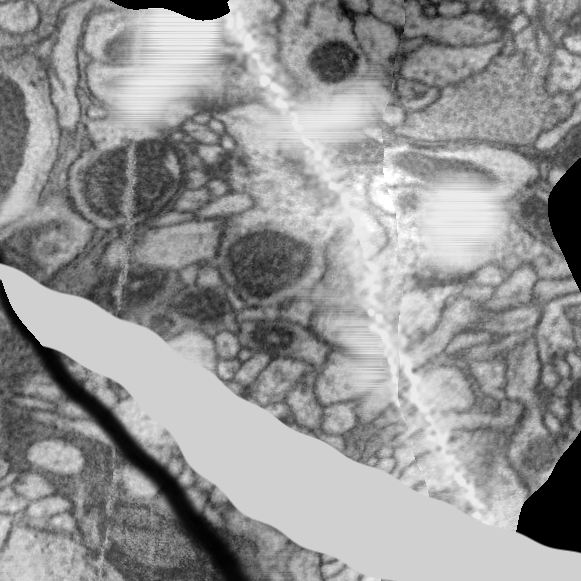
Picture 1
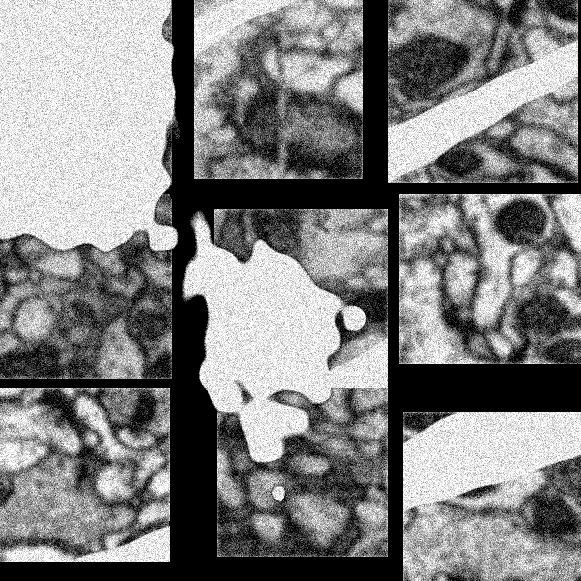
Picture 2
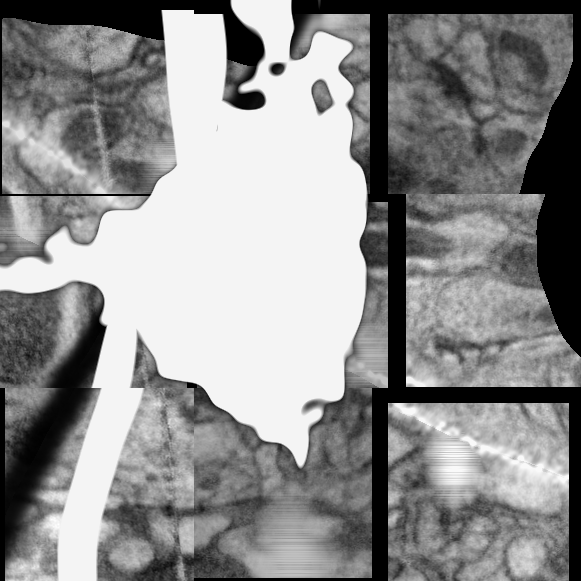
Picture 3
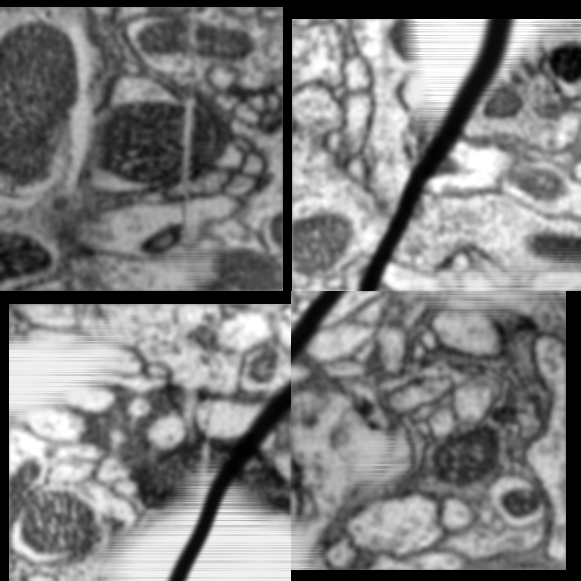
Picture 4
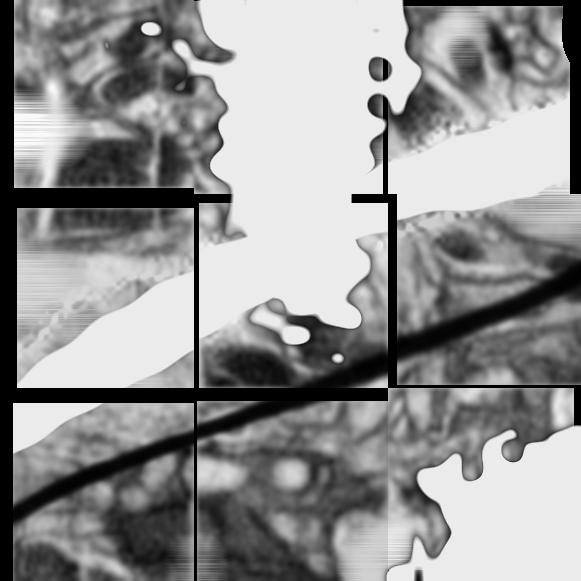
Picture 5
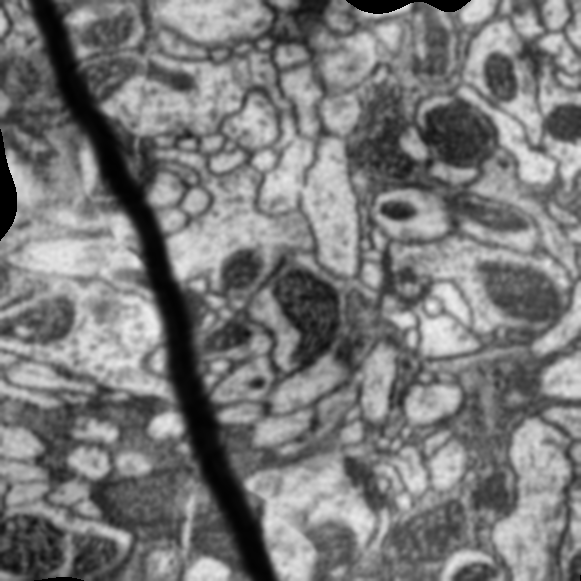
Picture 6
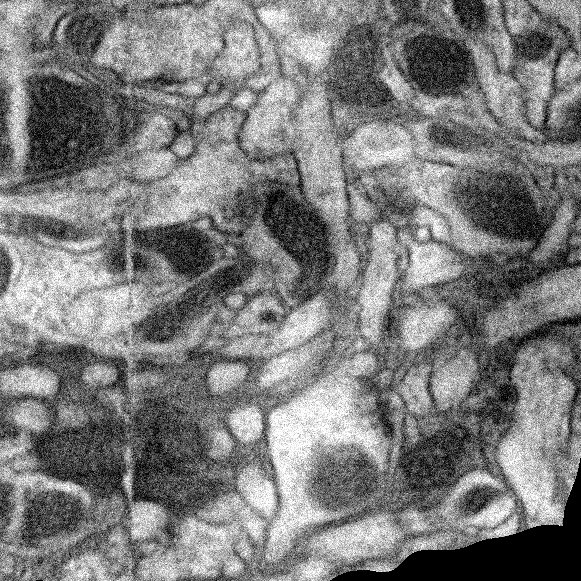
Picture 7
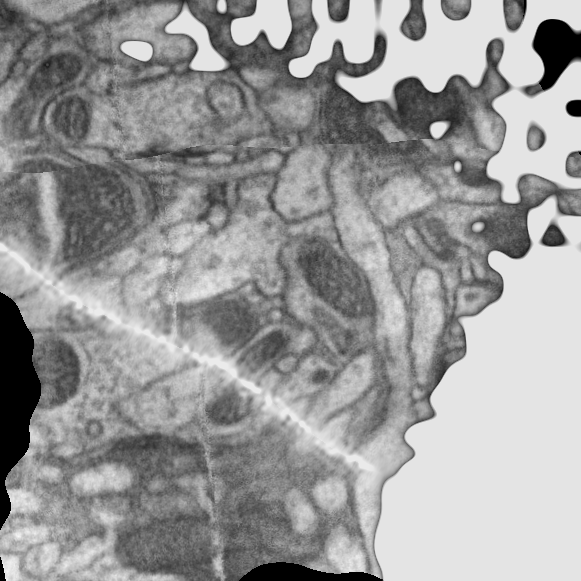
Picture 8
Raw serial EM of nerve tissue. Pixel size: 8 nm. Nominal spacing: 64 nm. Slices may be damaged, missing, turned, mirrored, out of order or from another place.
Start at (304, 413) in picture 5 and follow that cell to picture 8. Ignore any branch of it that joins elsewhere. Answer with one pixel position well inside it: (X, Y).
(312, 373)

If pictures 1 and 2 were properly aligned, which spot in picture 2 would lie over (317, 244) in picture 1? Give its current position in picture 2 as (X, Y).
(479, 45)

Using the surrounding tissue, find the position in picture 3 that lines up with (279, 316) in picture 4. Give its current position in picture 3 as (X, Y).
(228, 425)

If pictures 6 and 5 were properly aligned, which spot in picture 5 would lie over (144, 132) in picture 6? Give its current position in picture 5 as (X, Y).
(163, 134)

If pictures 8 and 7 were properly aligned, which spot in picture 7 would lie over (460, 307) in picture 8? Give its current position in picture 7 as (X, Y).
(413, 264)

